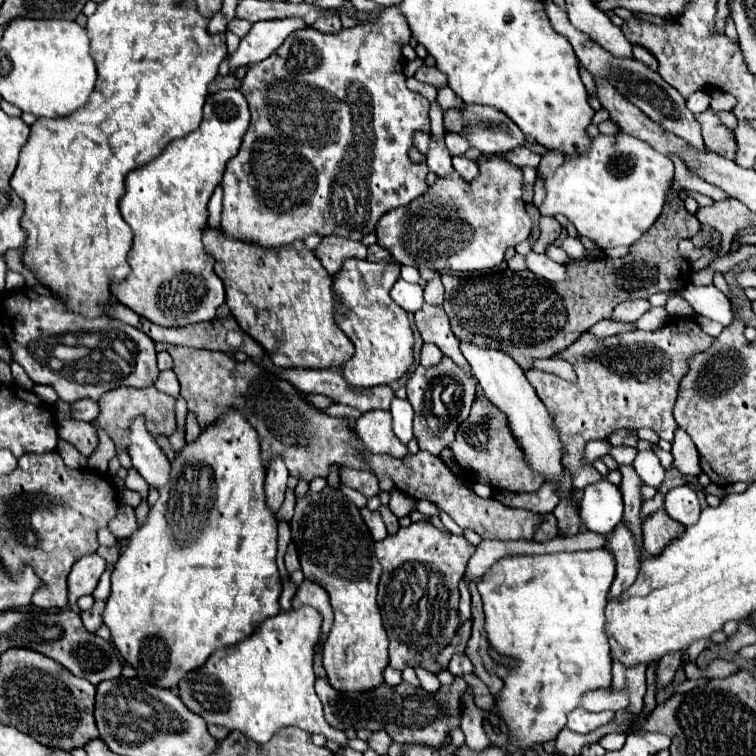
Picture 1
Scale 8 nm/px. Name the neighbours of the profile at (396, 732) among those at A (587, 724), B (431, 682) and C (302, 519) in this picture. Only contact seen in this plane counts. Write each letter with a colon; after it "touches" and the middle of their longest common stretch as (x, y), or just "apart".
A: apart
B: touches (429, 691)
C: touches (351, 692)

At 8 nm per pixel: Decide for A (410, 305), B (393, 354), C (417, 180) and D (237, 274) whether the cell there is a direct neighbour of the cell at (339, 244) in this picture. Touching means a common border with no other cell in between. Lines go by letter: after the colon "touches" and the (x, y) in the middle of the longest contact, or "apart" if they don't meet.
A: apart
B: touches (344, 260)
C: touches (342, 236)
D: touches (321, 264)

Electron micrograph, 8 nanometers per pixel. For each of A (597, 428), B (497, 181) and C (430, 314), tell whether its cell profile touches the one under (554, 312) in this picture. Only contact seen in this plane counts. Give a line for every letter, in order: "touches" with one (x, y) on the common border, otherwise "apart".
A: touches (572, 343)
B: touches (459, 274)
C: touches (449, 323)

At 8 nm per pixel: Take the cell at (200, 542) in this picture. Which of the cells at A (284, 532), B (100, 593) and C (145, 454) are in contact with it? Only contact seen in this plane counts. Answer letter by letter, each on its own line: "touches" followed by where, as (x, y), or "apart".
A: touches (276, 552)
B: touches (110, 584)
C: touches (169, 477)

